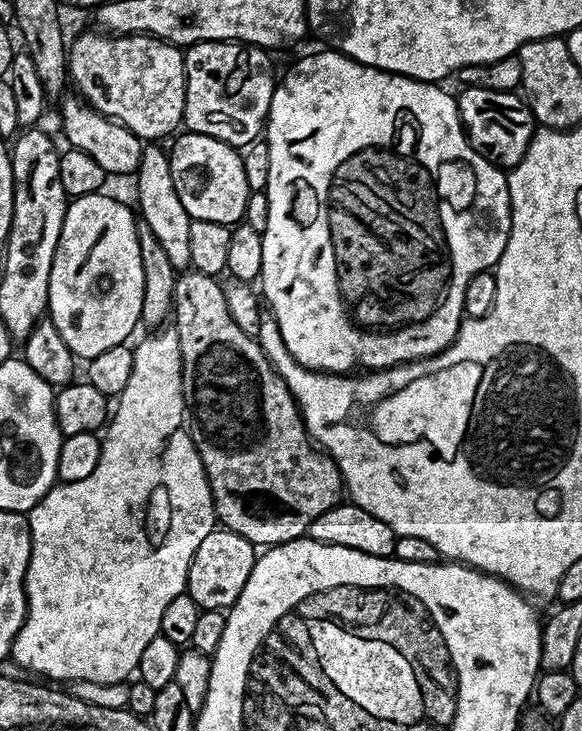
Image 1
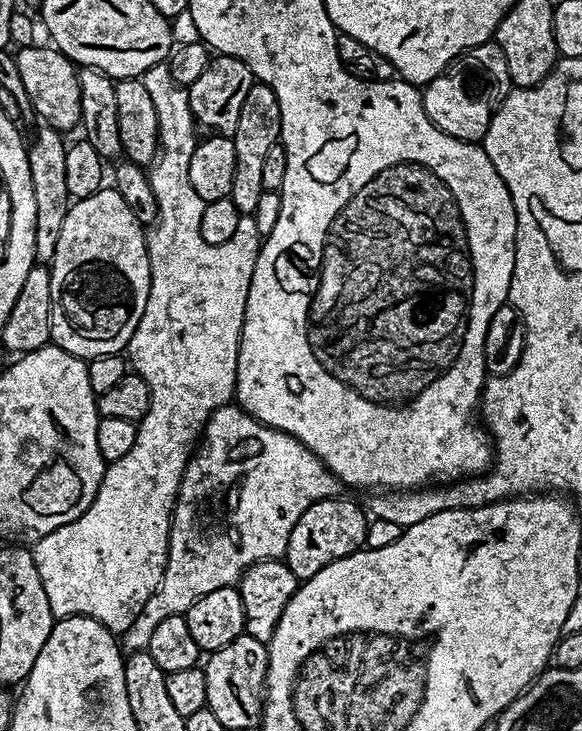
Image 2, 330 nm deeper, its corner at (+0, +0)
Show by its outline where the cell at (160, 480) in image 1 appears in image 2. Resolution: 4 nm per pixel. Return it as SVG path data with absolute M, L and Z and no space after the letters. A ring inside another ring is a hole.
M167 63L156 64L150 70L146 70L142 79L147 92L150 93L150 99L154 102L154 111L158 114L160 150L156 153L156 158L152 161L148 172L150 186L154 186L154 202L158 202L158 214L146 236L148 257L150 258L150 274L152 275L150 278L150 294L146 298L146 310L142 310L142 318L128 343L126 356L130 361L131 371L135 375L141 376L146 382L146 386L152 388L150 410L146 410L146 414L137 423L134 447L126 453L126 458L113 460L105 467L104 477L98 486L98 494L94 498L94 502L90 502L90 506L77 520L66 522L66 526L58 526L58 530L54 530L50 534L46 534L42 539L35 541L34 547L31 549L34 562L38 566L38 578L42 578L42 590L46 590L46 599L50 602L50 610L53 617L85 616L86 618L94 618L95 620L100 620L102 626L106 626L113 634L122 634L126 630L130 630L130 626L134 626L134 618L138 618L138 614L142 614L142 606L146 606L147 600L150 599L150 594L154 594L158 590L158 586L164 577L166 562L168 561L168 535L172 529L172 507L176 504L176 495L180 489L184 471L189 460L194 455L194 449L201 439L204 428L208 425L208 419L223 404L229 403L236 395L238 350L240 349L240 335L242 334L244 315L246 314L246 298L250 294L250 278L254 274L254 262L258 262L258 254L262 243L262 237L255 219L248 214L241 215L238 222L238 230L234 230L234 238L230 238L230 242L211 244L206 242L206 238L202 238L202 210L206 201L198 198L198 193L194 191L194 186L190 183L190 158L194 155L194 150L198 143L198 135L196 136L198 121L190 110L187 87L176 81L172 71L168 69Z

